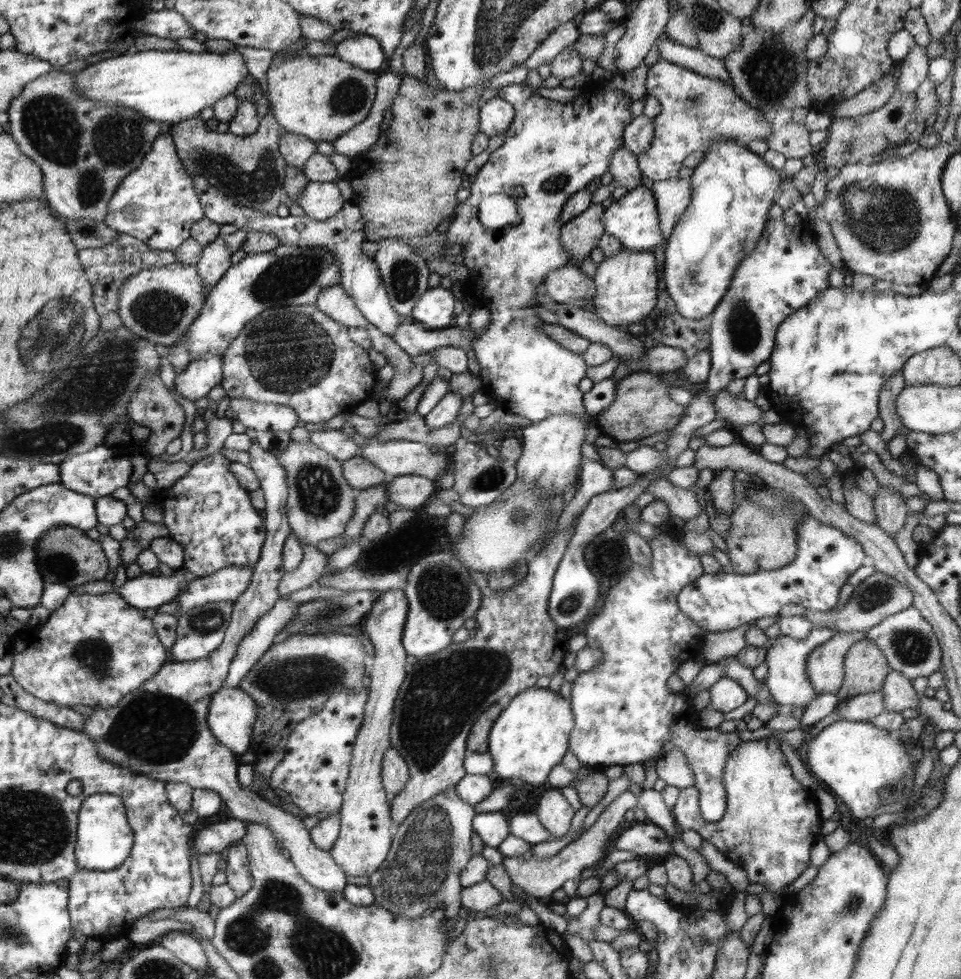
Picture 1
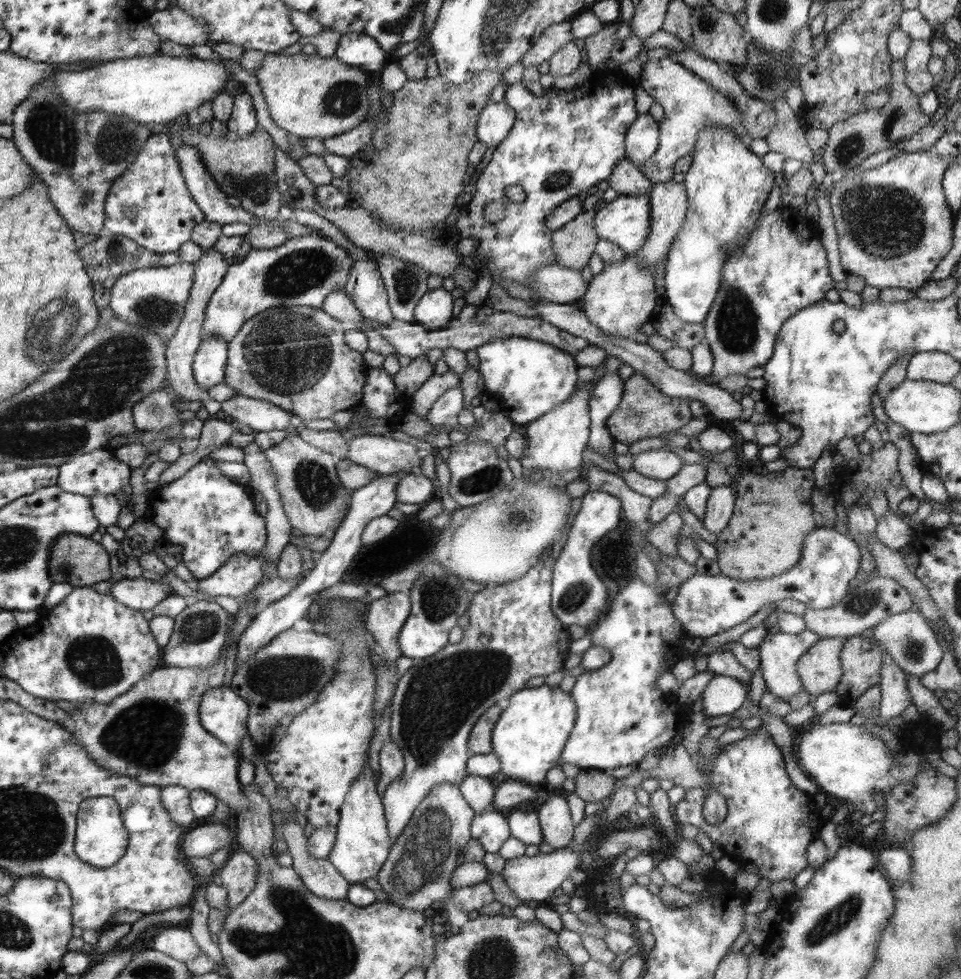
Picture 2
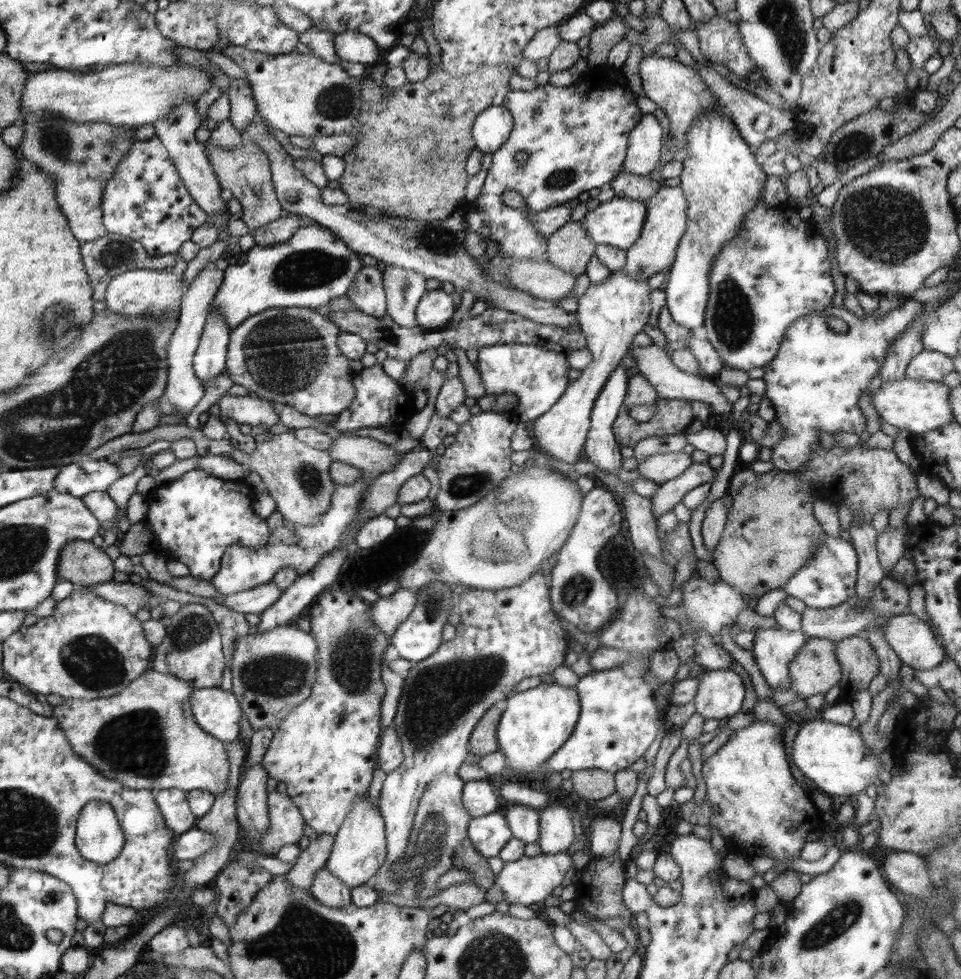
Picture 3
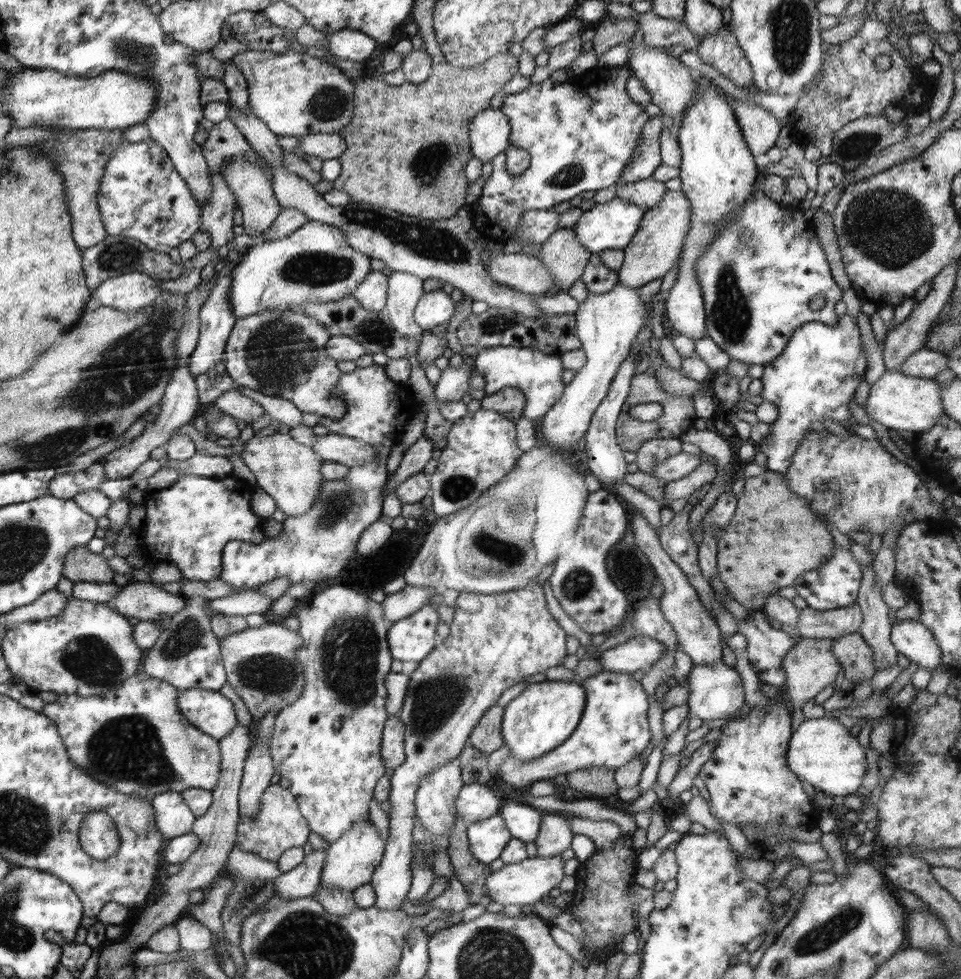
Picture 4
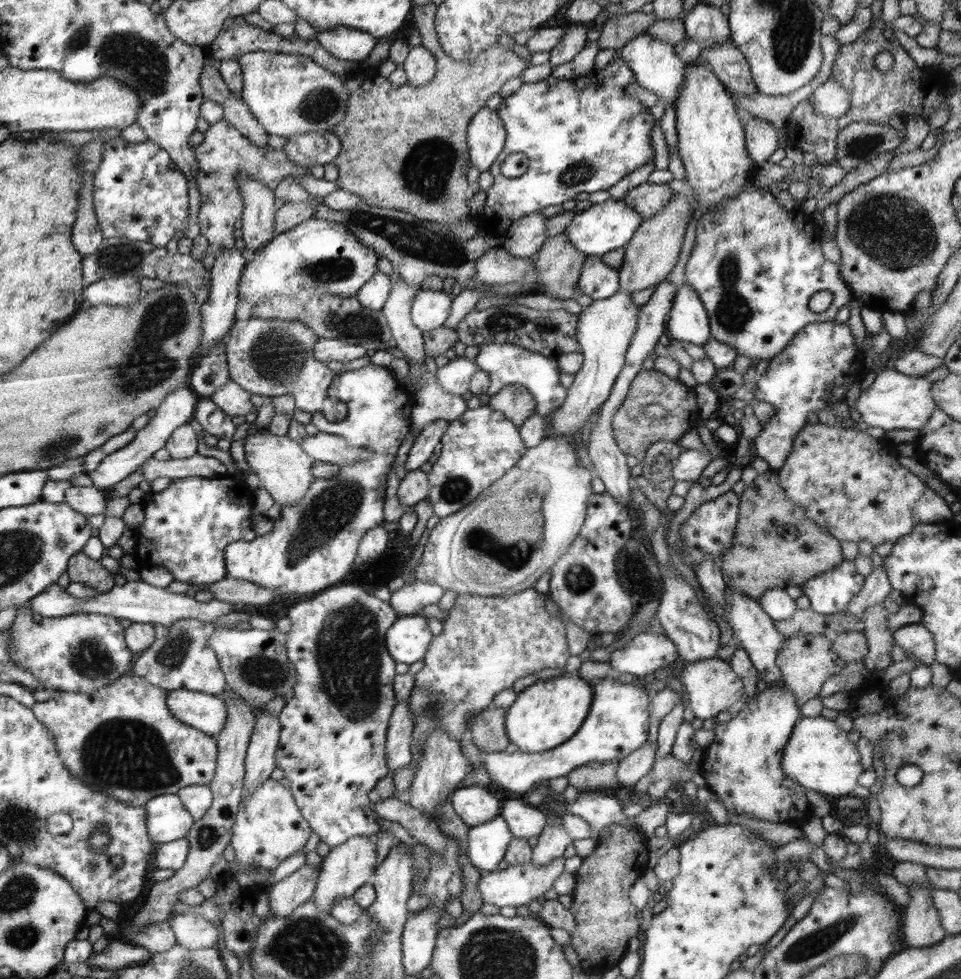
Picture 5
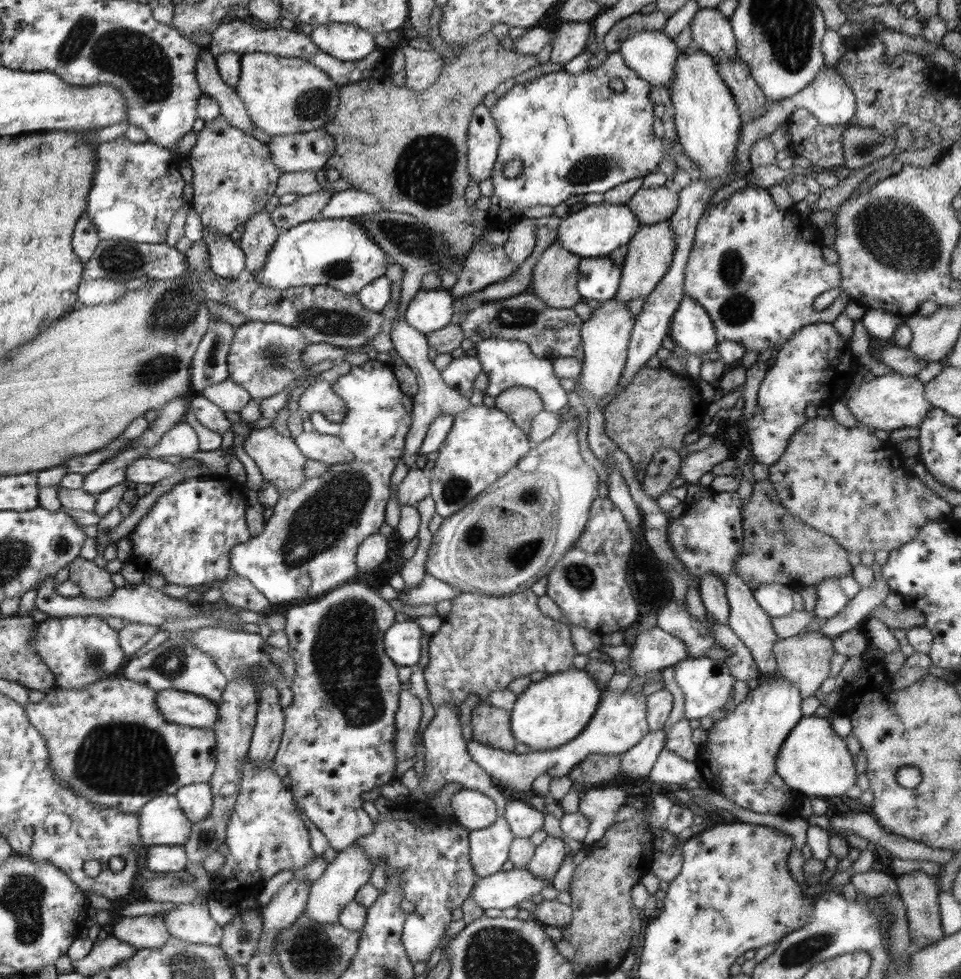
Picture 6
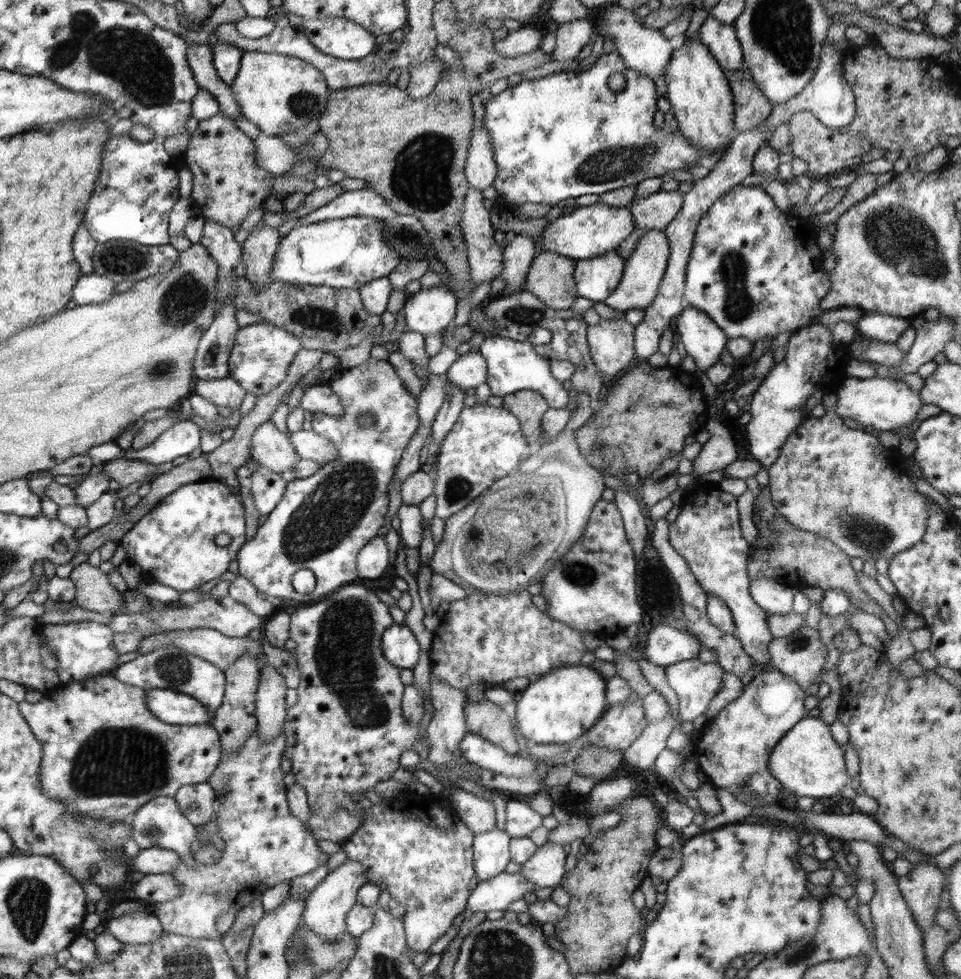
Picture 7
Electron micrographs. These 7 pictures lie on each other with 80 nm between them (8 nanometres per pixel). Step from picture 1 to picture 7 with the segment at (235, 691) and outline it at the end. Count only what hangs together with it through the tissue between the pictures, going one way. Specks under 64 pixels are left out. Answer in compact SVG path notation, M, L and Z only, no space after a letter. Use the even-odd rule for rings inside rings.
M150 689L147 691L146 702L159 719L173 725L206 725L212 720L206 706L193 695L182 691Z

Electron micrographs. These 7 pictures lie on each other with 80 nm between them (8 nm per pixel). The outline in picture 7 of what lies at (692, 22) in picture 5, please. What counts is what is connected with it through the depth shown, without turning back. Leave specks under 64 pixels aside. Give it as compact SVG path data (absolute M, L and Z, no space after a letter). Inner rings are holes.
M712 13L698 30L699 41L708 47L710 54L726 73L733 73L745 68L742 47L740 46L733 25L720 22Z

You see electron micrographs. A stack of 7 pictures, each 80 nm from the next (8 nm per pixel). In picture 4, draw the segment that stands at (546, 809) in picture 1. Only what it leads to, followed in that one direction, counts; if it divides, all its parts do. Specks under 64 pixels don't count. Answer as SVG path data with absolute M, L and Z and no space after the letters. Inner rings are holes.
M543 813L536 847L538 858L554 858L571 848L574 834L570 830L569 816L562 813Z

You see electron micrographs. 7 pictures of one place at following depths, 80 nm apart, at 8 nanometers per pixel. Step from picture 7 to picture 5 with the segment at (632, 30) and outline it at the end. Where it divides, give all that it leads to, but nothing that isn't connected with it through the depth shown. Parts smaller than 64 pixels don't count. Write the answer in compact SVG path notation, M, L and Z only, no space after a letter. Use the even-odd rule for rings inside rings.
M644 32L636 39L627 42L620 49L620 56L634 73L635 82L638 82L642 88L654 92L658 96L659 102L665 107L675 107L685 81L685 70L687 66L678 57L678 54L674 52L674 46L666 44Z

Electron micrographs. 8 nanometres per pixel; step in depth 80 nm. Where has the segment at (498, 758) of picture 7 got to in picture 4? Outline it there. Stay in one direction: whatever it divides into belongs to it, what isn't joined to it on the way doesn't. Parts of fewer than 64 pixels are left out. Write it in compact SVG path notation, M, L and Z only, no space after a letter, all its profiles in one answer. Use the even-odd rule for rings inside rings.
M602 671L590 678L580 680L585 690L586 702L576 730L560 746L526 762L519 762L511 754L500 764L494 775L502 778L514 789L526 788L537 780L552 780L559 774L589 767L616 770L638 757L651 743L648 725L648 694L630 673Z

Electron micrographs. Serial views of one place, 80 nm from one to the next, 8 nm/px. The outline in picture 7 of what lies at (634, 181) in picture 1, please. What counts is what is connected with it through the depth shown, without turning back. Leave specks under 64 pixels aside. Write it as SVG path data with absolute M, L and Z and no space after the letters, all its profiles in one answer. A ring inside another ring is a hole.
M660 189L629 204L635 225L642 231L664 230L678 214L683 196L678 191Z

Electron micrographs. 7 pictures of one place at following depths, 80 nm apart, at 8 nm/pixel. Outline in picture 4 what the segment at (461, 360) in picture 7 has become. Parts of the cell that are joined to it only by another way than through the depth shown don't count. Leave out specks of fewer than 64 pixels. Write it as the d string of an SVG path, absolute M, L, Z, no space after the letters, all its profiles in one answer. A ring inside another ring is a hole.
M462 364L458 368L448 366L442 371L441 377L438 380L434 392L436 400L440 403L454 403L462 401L462 397L469 391L472 371L475 371L474 366Z

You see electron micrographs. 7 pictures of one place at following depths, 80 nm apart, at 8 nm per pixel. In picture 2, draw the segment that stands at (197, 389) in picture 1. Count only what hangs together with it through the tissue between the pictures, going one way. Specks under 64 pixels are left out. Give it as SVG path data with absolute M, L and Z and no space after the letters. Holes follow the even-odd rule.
M214 335L202 339L193 361L194 381L198 387L208 391L224 382L227 362L226 340Z

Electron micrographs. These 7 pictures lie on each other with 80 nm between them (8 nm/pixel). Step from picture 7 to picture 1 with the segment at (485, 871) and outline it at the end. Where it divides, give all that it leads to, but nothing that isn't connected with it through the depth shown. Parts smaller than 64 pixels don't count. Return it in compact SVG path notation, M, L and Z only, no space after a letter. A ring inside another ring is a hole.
M505 812L477 813L473 819L473 832L477 833L486 846L498 848L511 832L509 814Z

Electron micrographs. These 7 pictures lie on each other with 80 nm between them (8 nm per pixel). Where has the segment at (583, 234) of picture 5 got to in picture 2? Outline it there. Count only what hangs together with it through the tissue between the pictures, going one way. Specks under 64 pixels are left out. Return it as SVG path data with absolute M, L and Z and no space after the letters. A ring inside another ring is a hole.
M618 195L615 201L606 203L594 217L594 228L601 239L615 242L627 255L638 252L651 231L651 202L649 195Z

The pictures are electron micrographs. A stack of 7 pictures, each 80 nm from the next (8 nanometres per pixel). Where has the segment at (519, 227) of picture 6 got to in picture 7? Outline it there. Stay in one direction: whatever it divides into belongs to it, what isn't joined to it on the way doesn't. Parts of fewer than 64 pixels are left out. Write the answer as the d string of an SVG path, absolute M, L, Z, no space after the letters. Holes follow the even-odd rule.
M511 235L510 244L503 249L503 271L501 276L509 286L506 294L520 292L525 288L525 276L537 255L535 240L528 235Z

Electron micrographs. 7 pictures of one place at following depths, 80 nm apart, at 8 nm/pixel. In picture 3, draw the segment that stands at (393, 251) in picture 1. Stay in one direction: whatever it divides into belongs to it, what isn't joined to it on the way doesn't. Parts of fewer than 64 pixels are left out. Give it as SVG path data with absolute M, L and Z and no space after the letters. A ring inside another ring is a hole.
M386 265L383 287L387 296L387 315L404 328L418 327L415 310L424 296L427 278L405 268Z

